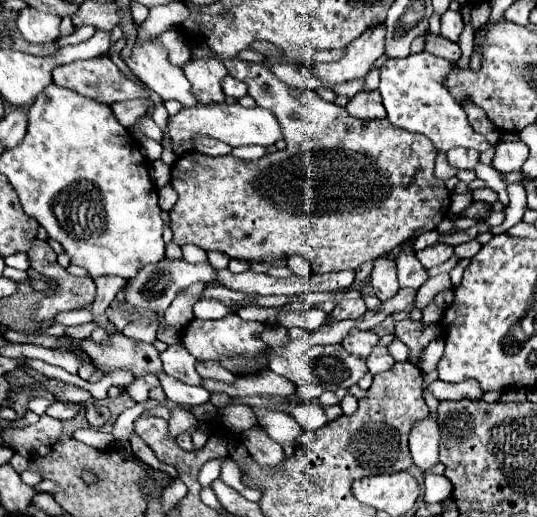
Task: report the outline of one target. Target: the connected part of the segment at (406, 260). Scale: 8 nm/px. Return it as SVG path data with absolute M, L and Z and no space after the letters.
M405 242L403 252L397 258L397 278L399 278L399 286L405 288L419 288L423 282L427 282L429 274L427 270L417 262L415 252L411 248L411 242Z

